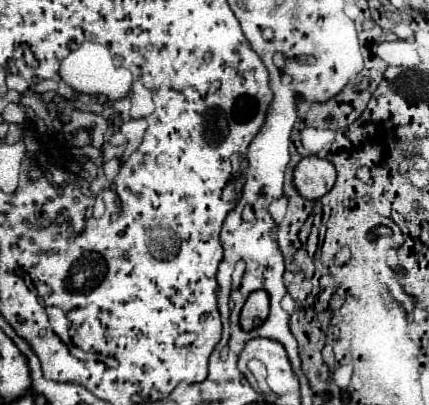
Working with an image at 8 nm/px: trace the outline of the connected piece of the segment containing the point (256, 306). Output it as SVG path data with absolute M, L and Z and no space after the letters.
M255 290L243 310L241 310L241 328L243 330L253 330L261 326L269 316L269 294L265 290Z

